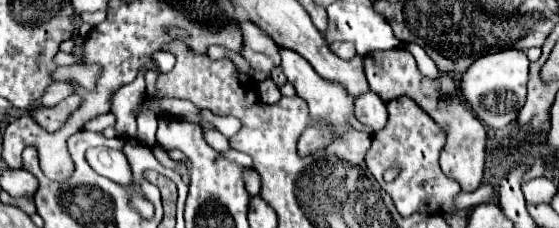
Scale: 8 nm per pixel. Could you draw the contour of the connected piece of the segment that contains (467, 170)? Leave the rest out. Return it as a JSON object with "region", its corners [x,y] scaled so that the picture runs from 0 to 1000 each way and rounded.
{"region":[[[705,211],[691,228],[669,228],[651,246],[651,307],[662,368],[662,395],[669,395],[687,447],[698,447],[712,421],[730,421],[755,482],[762,482],[784,553],[791,553],[798,588],[798,640],[787,675],[787,728],[791,754],[812,789],[823,798],[830,842],[848,842],[866,772],[866,719],[869,719],[869,561],[841,482],[841,456],[823,412],[823,342],[805,325],[787,325],[784,342],[755,333],[755,316],[744,289],[741,246],[730,219]]]}

